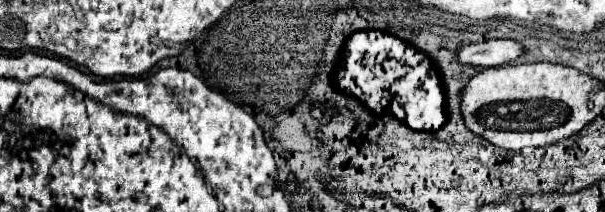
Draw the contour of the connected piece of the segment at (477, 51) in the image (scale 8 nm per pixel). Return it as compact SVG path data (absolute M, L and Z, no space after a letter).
M490 39L484 43L464 45L458 51L460 63L472 63L480 67L500 67L514 63L516 59L524 57L526 49L512 39Z

